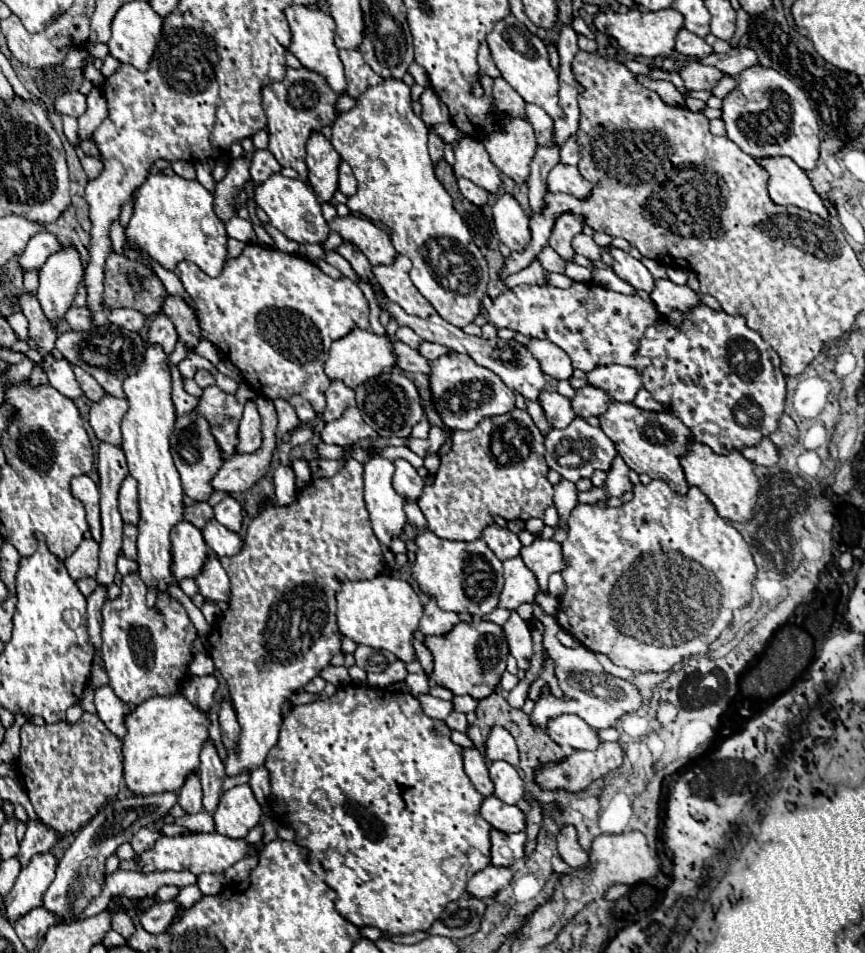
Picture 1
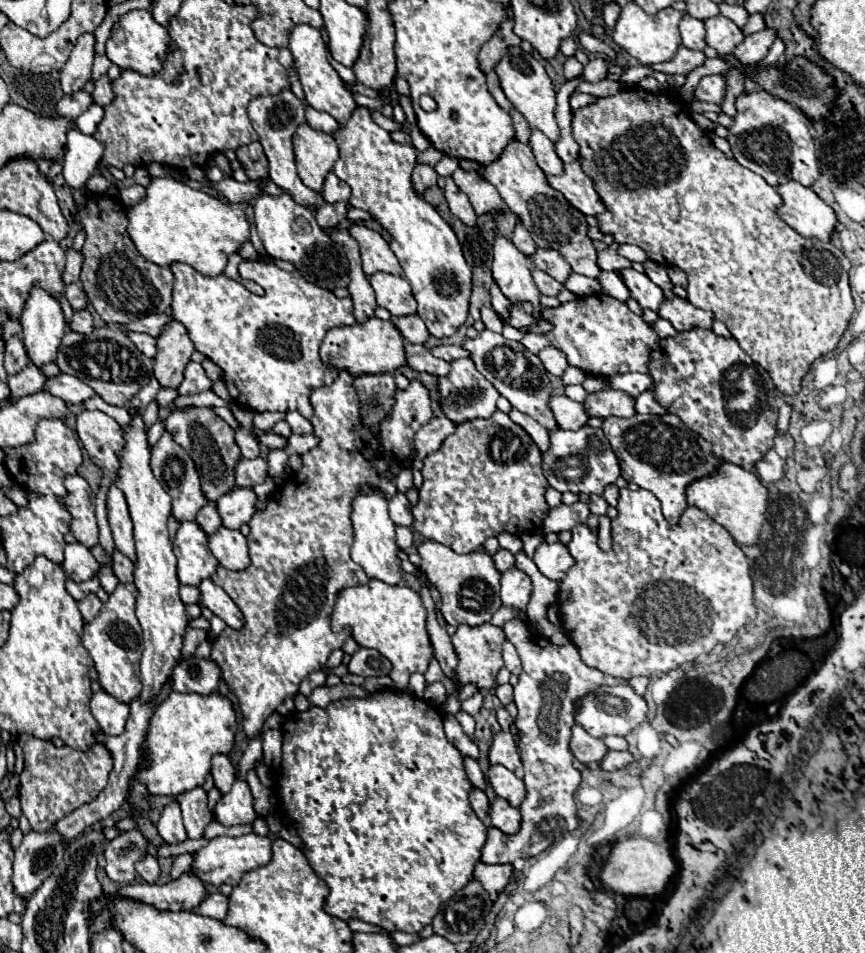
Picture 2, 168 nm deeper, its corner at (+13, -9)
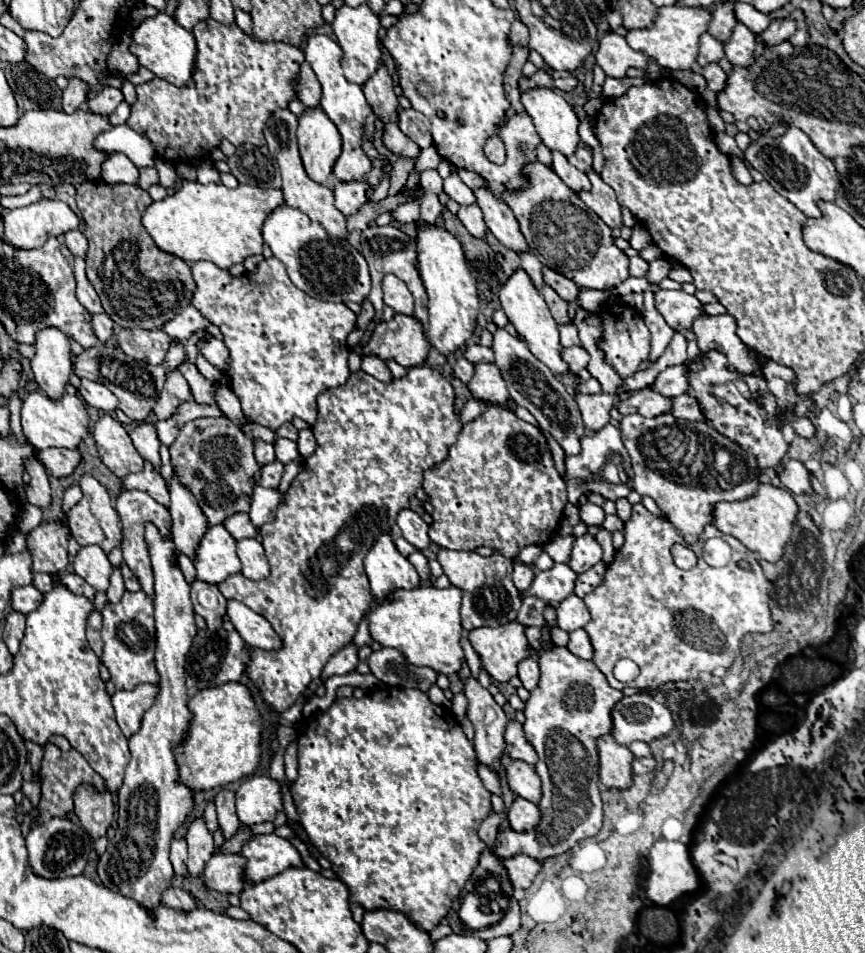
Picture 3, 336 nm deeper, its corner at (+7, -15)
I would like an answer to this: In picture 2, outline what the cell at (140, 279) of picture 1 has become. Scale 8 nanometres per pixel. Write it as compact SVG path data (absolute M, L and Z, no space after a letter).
M92 196L84 210L76 214L86 232L86 244L82 248L82 286L88 302L100 314L106 324L128 324L148 314L164 314L172 302L172 272L170 268L146 262L136 254L132 240L126 234L126 208L118 198Z

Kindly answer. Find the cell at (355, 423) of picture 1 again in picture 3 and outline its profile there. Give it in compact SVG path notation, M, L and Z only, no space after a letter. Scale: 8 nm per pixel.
M278 438L274 446L276 446L276 458L278 458L282 464L288 464L288 462L292 462L292 460L298 456L298 450L296 450L296 446L294 446L292 440Z

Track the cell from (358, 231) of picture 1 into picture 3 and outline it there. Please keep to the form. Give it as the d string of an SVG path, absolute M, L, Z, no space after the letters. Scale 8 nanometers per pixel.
M374 226L374 228L366 228L362 232L362 256L366 258L368 262L368 268L370 268L370 276L372 276L372 292L368 296L368 300L372 302L374 310L376 310L376 316L372 318L372 322L368 324L368 328L364 330L364 336L360 338L360 346L364 346L376 324L382 320L382 288L380 288L380 282L386 274L394 274L398 276L400 280L406 282L406 286L410 288L410 292L414 294L414 300L416 300L416 308L414 308L414 318L418 318L422 322L422 326L426 328L426 320L428 320L428 308L426 308L426 290L424 290L424 284L422 284L422 278L420 278L420 272L416 268L416 256L418 256L418 250L416 250L416 240L412 240L408 234L404 234L402 230L394 228L394 226Z

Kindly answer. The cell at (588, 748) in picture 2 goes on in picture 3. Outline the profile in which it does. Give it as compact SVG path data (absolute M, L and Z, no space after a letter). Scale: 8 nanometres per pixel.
M604 734L598 738L598 754L600 754L600 782L606 788L630 788L632 786L632 762L636 756L628 746L622 746L614 740L612 734Z

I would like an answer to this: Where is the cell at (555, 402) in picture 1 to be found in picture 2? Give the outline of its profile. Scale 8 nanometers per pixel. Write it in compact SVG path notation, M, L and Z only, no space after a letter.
M566 396L550 398L550 410L554 414L554 420L556 420L558 428L562 428L562 430L580 430L588 420L582 404L572 402Z

